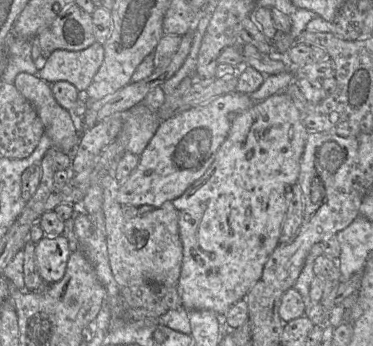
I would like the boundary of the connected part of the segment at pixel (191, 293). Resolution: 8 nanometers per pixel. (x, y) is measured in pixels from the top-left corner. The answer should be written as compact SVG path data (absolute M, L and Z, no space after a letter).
M280 92L256 102L233 119L227 138L204 175L171 202L178 213L183 247L176 287L184 309L210 310L223 316L232 305L245 298L260 278L269 255L279 244L288 206L286 193L297 183L308 134L301 123L299 110L286 93Z

